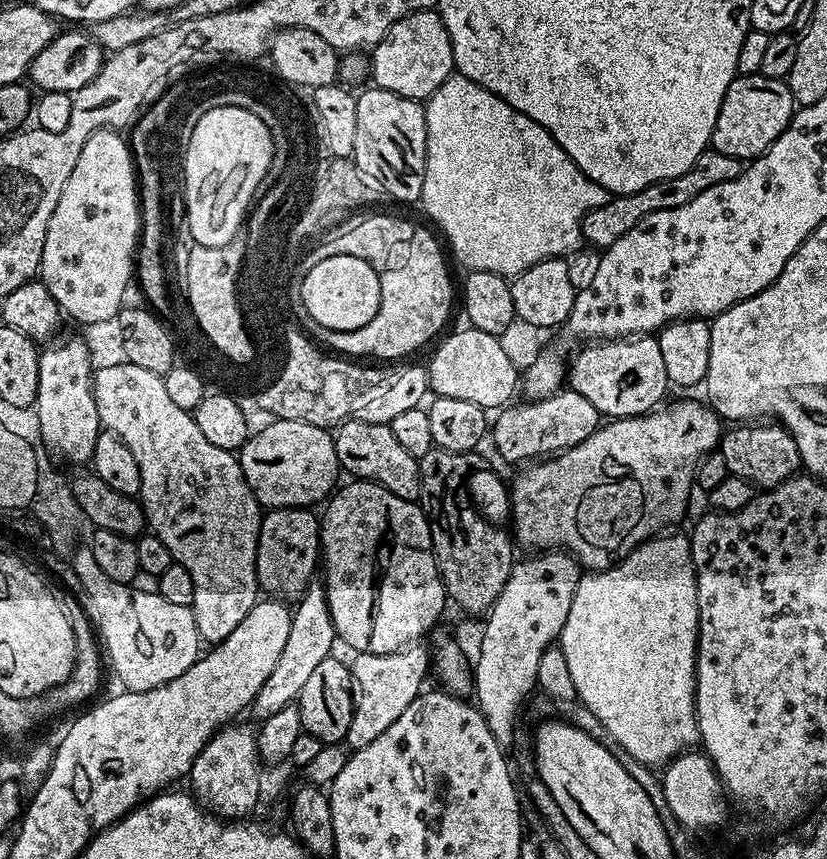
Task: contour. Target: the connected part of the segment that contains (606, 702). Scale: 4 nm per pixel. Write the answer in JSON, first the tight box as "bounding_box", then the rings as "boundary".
{"bounding_box":[558,532,700,766],"boundary":[[[676,532],[673,536],[660,534],[641,544],[633,550],[625,560],[610,568],[592,570],[581,575],[578,590],[574,594],[574,602],[570,602],[570,614],[566,614],[566,626],[560,635],[558,646],[562,654],[566,654],[566,663],[570,666],[570,674],[574,677],[576,700],[602,722],[608,731],[608,740],[622,746],[630,758],[638,758],[638,762],[649,766],[667,766],[682,752],[689,751],[697,743],[700,731],[696,721],[696,647],[700,645],[700,619],[698,618],[698,586],[696,571],[692,565],[692,541],[687,535]]]}

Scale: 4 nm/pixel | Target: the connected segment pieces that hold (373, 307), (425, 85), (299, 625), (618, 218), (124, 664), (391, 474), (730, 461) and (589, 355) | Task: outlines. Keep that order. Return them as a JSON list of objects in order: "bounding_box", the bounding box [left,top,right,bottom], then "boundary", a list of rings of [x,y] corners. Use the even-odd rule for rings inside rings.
[{"bounding_box":[301,256,380,332],"boundary":[[[335,256],[326,258],[309,270],[301,286],[302,302],[310,318],[322,326],[330,326],[330,330],[345,332],[346,330],[358,330],[358,326],[366,326],[370,318],[380,305],[380,273],[375,272],[362,258],[350,258],[349,256]]]},{"bounding_box":[370,10,454,101],"boundary":[[[436,10],[412,12],[403,16],[398,22],[394,22],[394,26],[390,26],[390,30],[386,30],[384,37],[370,52],[371,83],[402,98],[427,101],[453,72],[454,54],[450,34]]]},{"bounding_box":[250,582,337,722],"boundary":[[[313,582],[304,591],[304,595],[295,601],[286,647],[282,649],[282,654],[278,657],[278,666],[274,666],[270,678],[266,678],[262,690],[258,690],[256,700],[250,709],[251,715],[256,715],[257,721],[263,722],[266,718],[270,718],[270,714],[278,714],[282,706],[297,703],[302,694],[302,686],[306,686],[311,672],[322,663],[322,658],[333,655],[332,643],[337,643],[337,640],[324,585]]]},{"bounding_box":[583,146,742,250],"boundary":[[[709,146],[686,170],[686,174],[678,174],[678,178],[666,178],[646,186],[646,190],[631,192],[625,196],[612,196],[606,206],[598,206],[584,215],[583,239],[588,240],[596,247],[596,250],[609,248],[626,230],[630,230],[639,220],[646,218],[646,214],[654,214],[658,210],[670,210],[678,206],[686,206],[690,198],[698,198],[702,190],[710,190],[710,186],[718,186],[722,182],[737,180],[742,171],[742,162],[730,154],[722,154],[719,150]]]},{"bounding_box":[90,584,202,692],"boundary":[[[123,584],[116,592],[116,604],[108,604],[108,608],[98,608],[90,619],[98,629],[107,663],[108,660],[112,663],[117,678],[124,683],[121,685],[129,692],[145,692],[170,682],[178,674],[186,674],[186,670],[190,670],[190,666],[194,666],[194,662],[202,655],[202,641],[196,621],[188,618],[184,624],[180,617],[183,615],[178,614],[181,609],[177,604],[166,602],[166,598],[162,598],[155,590],[147,592],[144,588],[136,587]]]},{"bounding_box":[335,418,420,502],"boundary":[[[349,418],[335,429],[336,453],[341,469],[349,472],[349,477],[357,480],[371,480],[380,484],[390,494],[398,494],[398,498],[413,502],[420,499],[420,465],[417,457],[409,452],[394,438],[391,424],[375,424],[362,422],[359,418]]]},{"bounding_box":[718,422,801,490],"boundary":[[[740,422],[723,433],[718,445],[718,451],[722,454],[722,458],[726,458],[726,466],[731,475],[748,480],[753,486],[760,490],[777,488],[784,480],[788,480],[791,476],[797,475],[801,471],[800,451],[794,442],[794,438],[784,425],[779,422]]]},{"bounding_box":[566,334,670,417],"boundary":[[[645,334],[619,340],[592,342],[581,348],[584,349],[570,360],[566,380],[571,391],[594,402],[601,417],[644,415],[653,411],[663,401],[660,399],[670,392],[660,342],[655,335]]]}]

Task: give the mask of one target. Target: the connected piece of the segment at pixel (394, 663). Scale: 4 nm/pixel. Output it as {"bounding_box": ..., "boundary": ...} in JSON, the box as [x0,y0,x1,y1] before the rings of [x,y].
{"bounding_box":[345,644,430,751],"boundary":[[[422,644],[409,645],[402,651],[388,655],[374,655],[357,653],[350,662],[352,669],[352,716],[350,727],[347,730],[345,743],[349,749],[356,751],[374,742],[379,734],[385,732],[395,719],[406,710],[410,702],[418,696],[423,689],[422,682],[430,670],[430,652],[422,647]]]}

